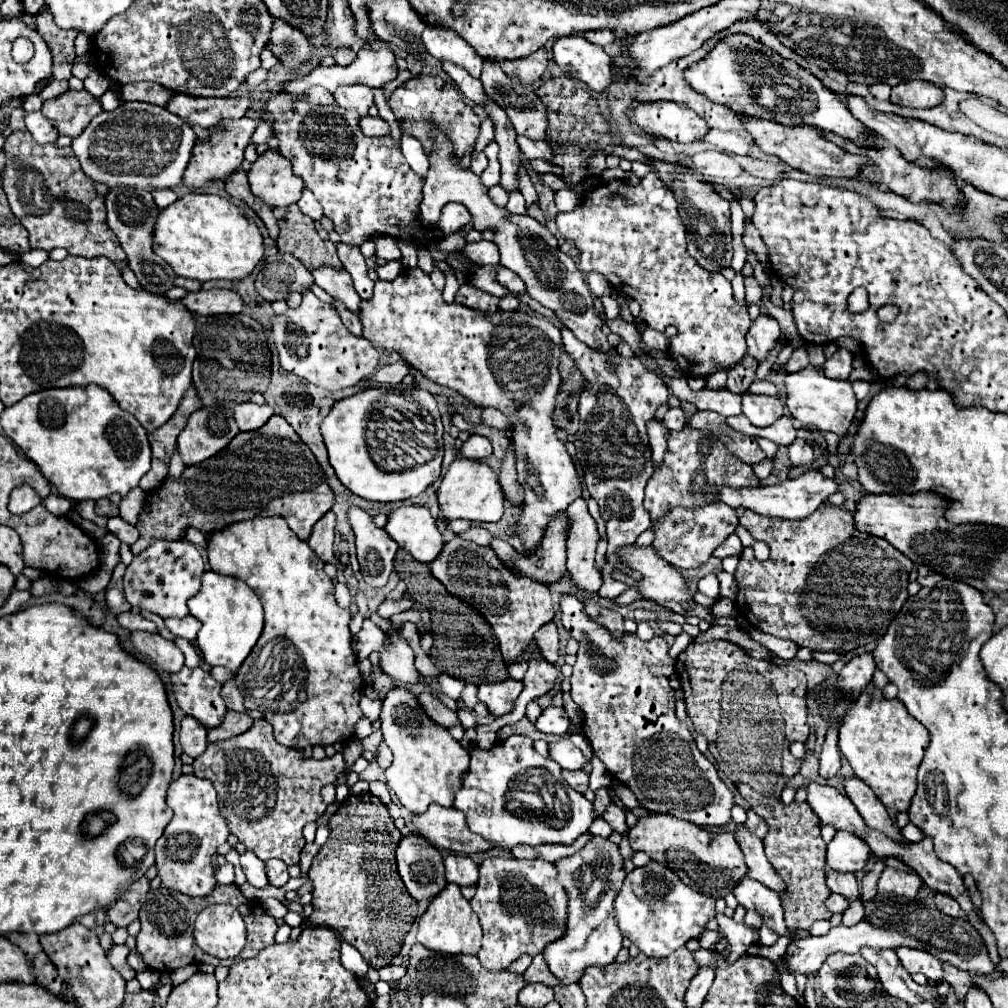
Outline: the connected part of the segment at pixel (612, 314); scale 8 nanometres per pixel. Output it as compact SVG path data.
M604 296L601 298L601 302L604 306L606 321L611 321L620 317L620 307L611 296Z

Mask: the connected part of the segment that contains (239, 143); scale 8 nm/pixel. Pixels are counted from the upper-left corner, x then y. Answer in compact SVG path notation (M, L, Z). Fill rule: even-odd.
M243 116L239 120L231 120L231 128L227 128L227 132L221 132L219 136L215 136L215 132L211 132L209 142L199 142L199 148L195 148L195 152L193 152L191 164L187 166L187 172L183 176L185 186L199 188L203 184L223 180L233 170L237 170L243 162L243 152L245 152L247 144L251 142L251 136L253 136L255 128L257 128L257 122L251 120L249 116Z

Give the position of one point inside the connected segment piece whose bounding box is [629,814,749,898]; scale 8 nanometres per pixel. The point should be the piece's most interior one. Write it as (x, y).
(711, 862)

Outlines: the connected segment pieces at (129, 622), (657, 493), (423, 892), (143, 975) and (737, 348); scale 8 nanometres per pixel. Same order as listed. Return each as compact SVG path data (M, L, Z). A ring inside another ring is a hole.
M123 612L123 614L119 614L119 616L117 616L117 622L119 622L123 628L127 628L127 630L157 632L157 626L155 626L151 620L143 618L143 616L135 614L135 612Z
M685 426L679 432L669 432L669 448L663 468L659 468L659 472L655 472L647 484L645 508L651 514L651 522L655 526L659 516L665 516L675 506L701 508L719 502L719 488L725 486L733 490L755 488L759 486L759 478L749 464L727 452L725 444L709 430L695 430Z
M417 834L401 838L397 870L415 900L431 900L447 886L441 852Z
M147 969L145 972L138 973L135 977L143 990L150 990L153 985L160 980L161 973L155 970Z
M651 170L635 186L623 180L601 184L589 190L573 212L559 212L555 220L561 236L567 240L573 238L575 248L579 250L581 272L599 272L621 294L637 300L641 306L639 318L645 326L657 332L665 332L667 326L677 328L677 334L669 338L669 356L685 376L709 376L717 370L735 368L747 354L745 334L751 326L747 304L739 304L735 300L731 282L723 274L701 268L687 254L685 224L679 214L679 204L673 190L657 176L655 170Z

